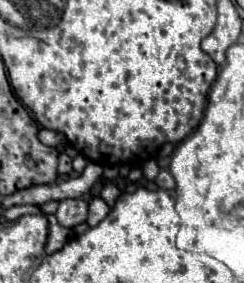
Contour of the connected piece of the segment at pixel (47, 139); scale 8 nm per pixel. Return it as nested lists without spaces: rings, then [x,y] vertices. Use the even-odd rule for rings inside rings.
[[[40,129],[40,131],[38,131],[38,139],[40,139],[44,145],[64,143],[64,137],[62,137],[60,133],[54,133],[54,131],[48,131],[48,129]]]

